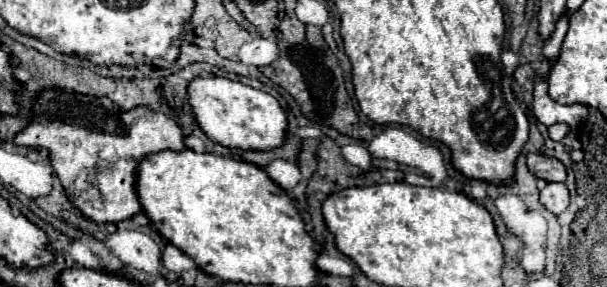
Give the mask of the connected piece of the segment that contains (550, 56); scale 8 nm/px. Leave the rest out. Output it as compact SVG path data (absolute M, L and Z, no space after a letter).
M568 17L560 19L556 23L556 29L554 33L550 35L550 39L544 43L544 49L542 49L542 59L550 63L550 67L554 67L554 61L558 59L558 53L560 53L560 47L562 47L562 41L566 37L566 31L568 31Z

